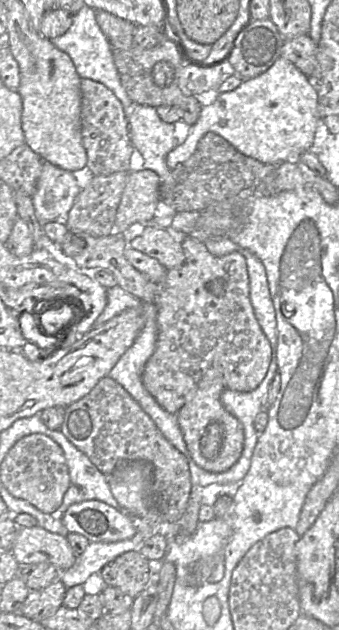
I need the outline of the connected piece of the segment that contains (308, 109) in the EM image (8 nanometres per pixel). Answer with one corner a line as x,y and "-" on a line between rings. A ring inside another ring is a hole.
279,57
265,72
243,82
234,90
220,93
213,103
201,105
197,122
188,126
184,140
166,156
166,164
172,169
186,161
194,152
210,155
217,144
227,141
240,153
258,160
265,165
275,165
286,161
299,161
299,156
312,146
316,128
319,124
317,90
313,81
303,74
289,60

